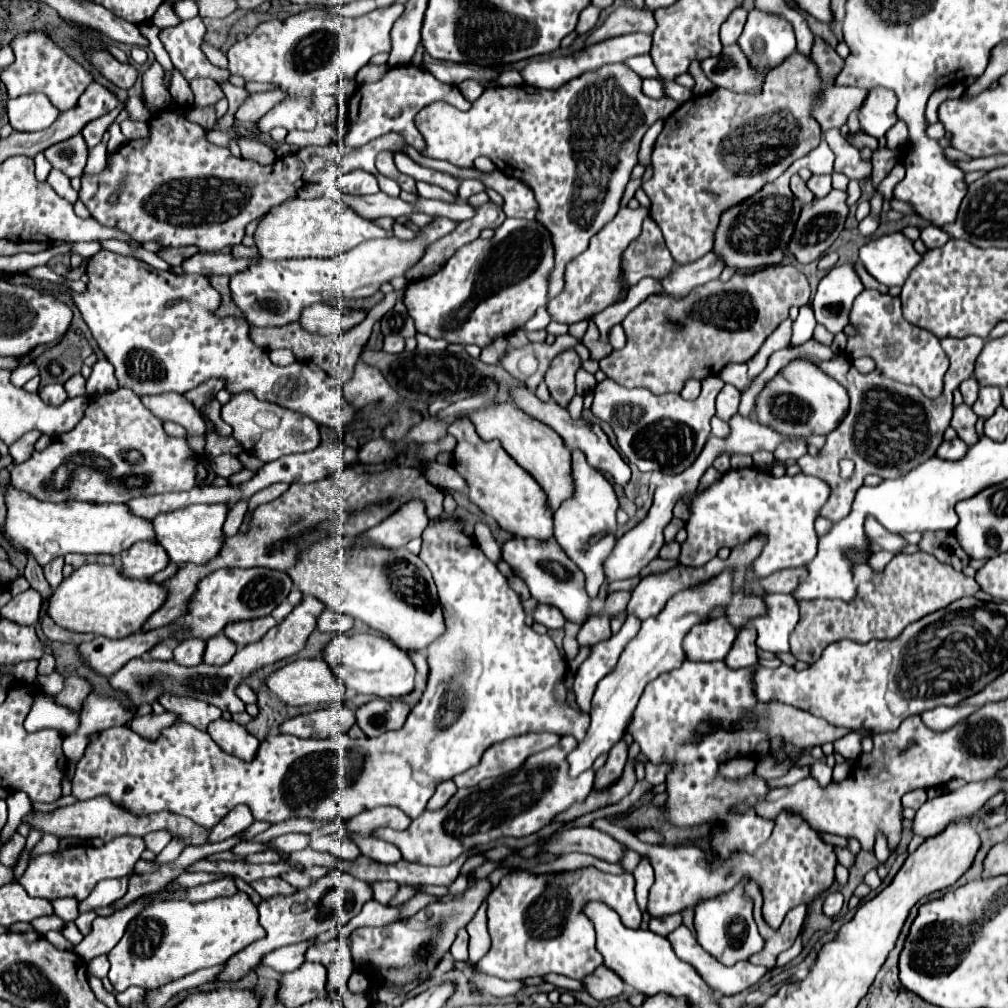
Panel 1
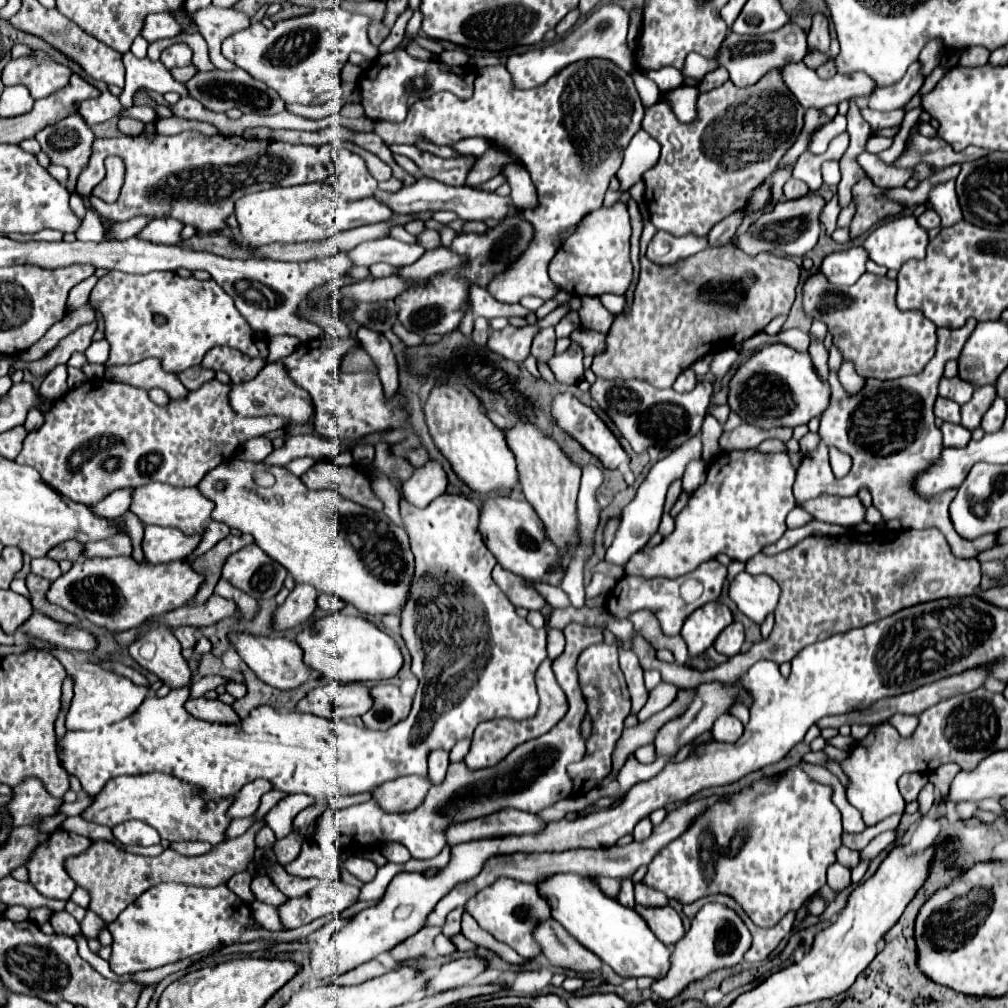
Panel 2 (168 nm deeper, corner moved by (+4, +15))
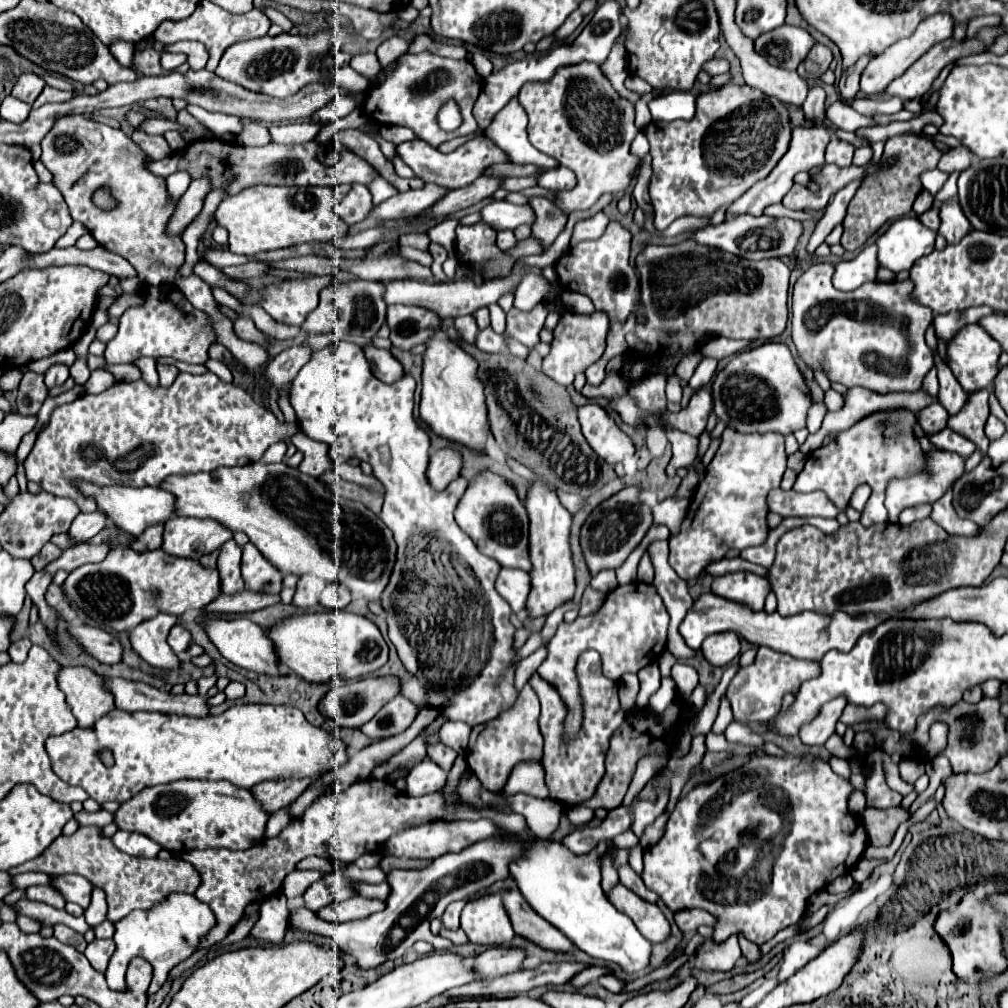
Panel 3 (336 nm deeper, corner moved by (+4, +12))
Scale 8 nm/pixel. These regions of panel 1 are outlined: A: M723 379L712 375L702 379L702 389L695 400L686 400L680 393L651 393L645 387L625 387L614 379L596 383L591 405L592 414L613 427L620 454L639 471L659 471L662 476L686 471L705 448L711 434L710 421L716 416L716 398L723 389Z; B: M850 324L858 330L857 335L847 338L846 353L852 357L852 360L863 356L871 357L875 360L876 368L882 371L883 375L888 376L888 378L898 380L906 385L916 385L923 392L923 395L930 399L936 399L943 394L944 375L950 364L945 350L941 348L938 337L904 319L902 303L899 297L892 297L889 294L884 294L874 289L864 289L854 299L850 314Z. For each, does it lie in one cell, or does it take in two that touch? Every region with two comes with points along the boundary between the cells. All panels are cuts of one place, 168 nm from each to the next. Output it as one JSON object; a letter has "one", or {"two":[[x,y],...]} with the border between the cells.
{"A":"one","B":"one"}

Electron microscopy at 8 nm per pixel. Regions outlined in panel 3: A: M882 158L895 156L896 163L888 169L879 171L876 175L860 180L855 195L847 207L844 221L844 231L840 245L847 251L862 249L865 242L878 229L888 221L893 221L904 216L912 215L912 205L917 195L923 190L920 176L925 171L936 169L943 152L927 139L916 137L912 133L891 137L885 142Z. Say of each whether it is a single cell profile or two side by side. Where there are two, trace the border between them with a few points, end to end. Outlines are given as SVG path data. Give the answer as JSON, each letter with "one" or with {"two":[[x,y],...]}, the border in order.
{"A":"one"}

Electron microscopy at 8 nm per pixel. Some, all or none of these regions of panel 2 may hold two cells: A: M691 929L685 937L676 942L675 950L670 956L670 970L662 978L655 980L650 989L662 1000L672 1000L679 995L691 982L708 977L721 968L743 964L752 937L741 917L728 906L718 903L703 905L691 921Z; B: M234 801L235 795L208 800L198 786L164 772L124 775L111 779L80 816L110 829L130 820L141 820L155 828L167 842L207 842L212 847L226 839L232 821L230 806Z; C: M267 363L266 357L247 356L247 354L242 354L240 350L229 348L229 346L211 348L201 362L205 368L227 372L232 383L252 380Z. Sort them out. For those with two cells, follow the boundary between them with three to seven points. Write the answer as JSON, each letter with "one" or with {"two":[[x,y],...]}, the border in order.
{"A":"one","B":"one","C":"one"}

